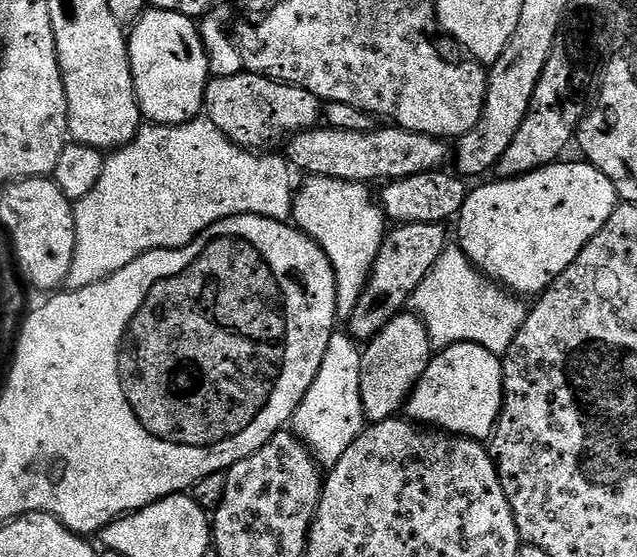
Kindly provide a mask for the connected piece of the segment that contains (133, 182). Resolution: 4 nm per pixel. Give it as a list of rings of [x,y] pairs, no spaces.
[[[206,117],[191,119],[188,123],[178,125],[144,125],[136,132],[134,138],[125,147],[117,147],[104,160],[102,177],[98,177],[98,183],[84,197],[82,197],[74,207],[76,213],[76,248],[74,257],[70,265],[70,273],[66,280],[66,287],[69,291],[77,291],[83,287],[89,287],[95,283],[108,279],[114,273],[126,269],[130,261],[134,261],[139,255],[144,255],[148,251],[173,251],[175,247],[185,247],[190,241],[194,241],[210,225],[218,221],[230,218],[231,215],[261,215],[267,219],[282,219],[285,221],[292,218],[292,196],[294,194],[294,182],[292,183],[293,168],[287,158],[280,155],[264,155],[268,153],[257,153],[247,147],[239,147],[232,143]]]

